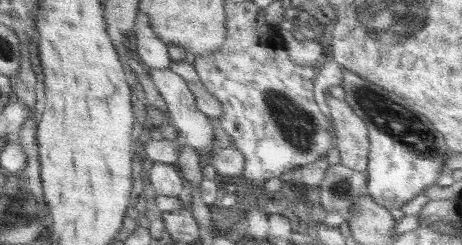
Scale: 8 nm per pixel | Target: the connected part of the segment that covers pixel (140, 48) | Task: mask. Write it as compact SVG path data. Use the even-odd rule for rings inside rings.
M142 16L144 26L140 26L138 30L132 32L135 39L134 50L139 55L141 62L146 64L148 68L168 69L172 59L168 55L168 45L161 42L158 34L151 28L150 18Z

